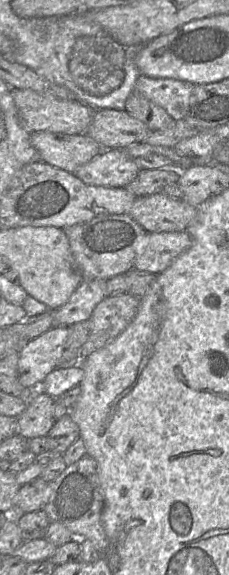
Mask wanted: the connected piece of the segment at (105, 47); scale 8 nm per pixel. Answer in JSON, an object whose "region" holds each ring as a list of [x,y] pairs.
{"region":[[[110,35],[82,36],[76,39],[71,49],[68,68],[79,87],[89,94],[102,96],[118,88],[124,81],[126,58],[127,47],[115,41]]]}

